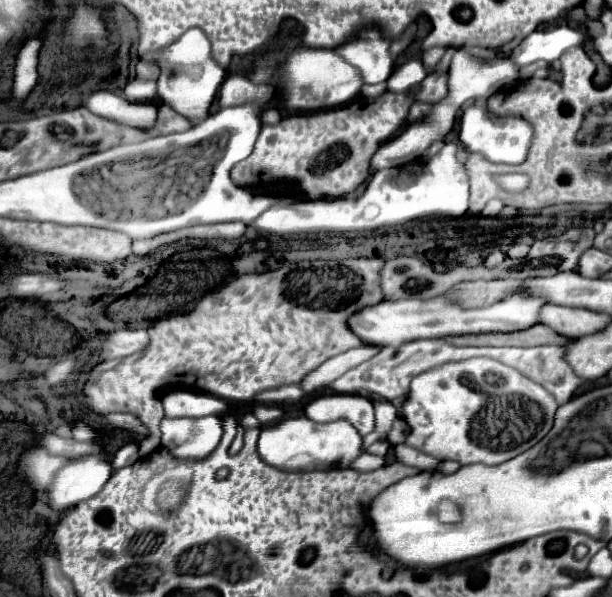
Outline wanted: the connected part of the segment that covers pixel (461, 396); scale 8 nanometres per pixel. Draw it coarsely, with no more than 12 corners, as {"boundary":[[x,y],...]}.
{"boundary":[[493,358],[417,374],[405,444],[501,464],[553,426],[555,398]]}

